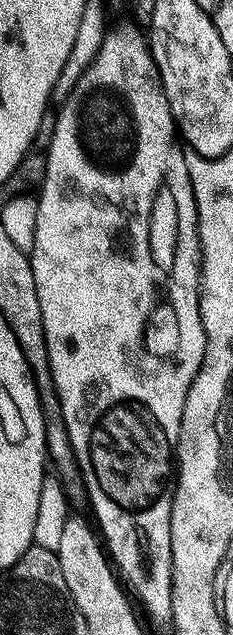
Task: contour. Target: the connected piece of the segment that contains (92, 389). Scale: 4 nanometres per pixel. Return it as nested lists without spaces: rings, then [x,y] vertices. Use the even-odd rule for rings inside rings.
[[[138,24],[119,25],[110,30],[104,36],[101,47],[97,51],[97,55],[87,65],[87,70],[80,75],[79,81],[75,84],[75,88],[71,91],[71,96],[66,98],[63,110],[59,113],[59,118],[55,121],[55,130],[51,133],[51,146],[45,149],[47,155],[47,170],[45,171],[45,179],[37,193],[39,210],[37,211],[37,231],[35,232],[35,246],[29,251],[31,258],[31,266],[33,267],[33,279],[37,283],[37,299],[41,303],[41,319],[43,320],[44,329],[75,329],[69,331],[63,339],[63,343],[53,343],[53,347],[48,347],[48,363],[50,365],[50,384],[55,387],[55,393],[59,396],[59,411],[62,425],[67,432],[68,441],[71,444],[71,449],[74,453],[75,464],[78,472],[81,474],[82,482],[85,484],[86,496],[90,499],[91,509],[95,512],[95,517],[99,520],[97,524],[98,532],[101,534],[102,540],[105,542],[106,550],[109,552],[110,560],[121,574],[122,580],[135,591],[136,595],[147,604],[147,609],[155,617],[170,618],[171,615],[171,498],[173,496],[173,450],[179,444],[179,428],[183,422],[183,408],[185,407],[185,399],[189,395],[189,387],[193,383],[193,379],[199,373],[200,367],[203,366],[203,356],[205,355],[205,347],[207,346],[207,336],[203,330],[203,320],[199,314],[199,290],[201,288],[201,250],[199,247],[199,216],[195,214],[195,185],[193,184],[193,169],[187,166],[187,157],[183,154],[184,146],[181,144],[180,138],[177,136],[175,120],[171,114],[169,107],[169,99],[163,90],[163,84],[159,78],[159,72],[155,66],[155,60],[151,54],[151,47],[148,38],[145,36]]]

